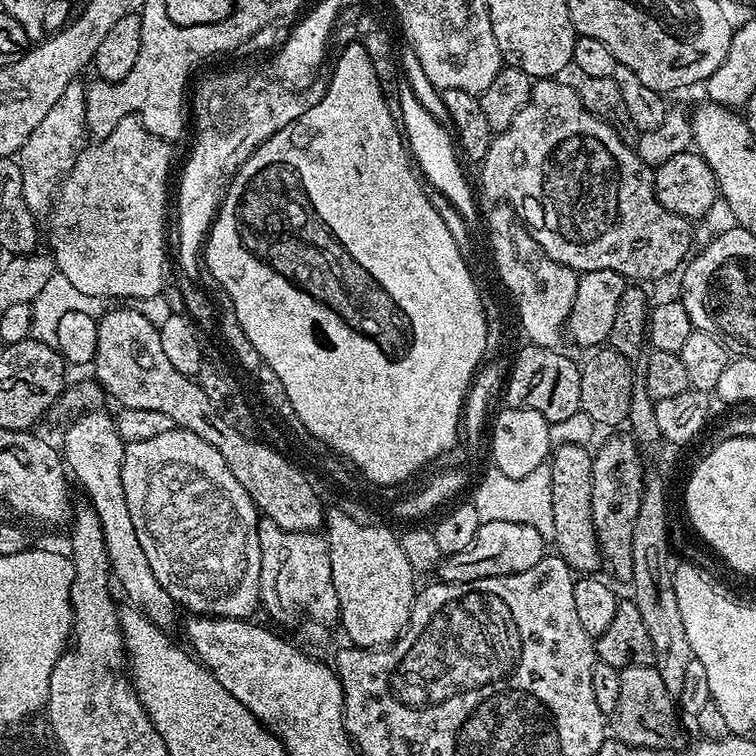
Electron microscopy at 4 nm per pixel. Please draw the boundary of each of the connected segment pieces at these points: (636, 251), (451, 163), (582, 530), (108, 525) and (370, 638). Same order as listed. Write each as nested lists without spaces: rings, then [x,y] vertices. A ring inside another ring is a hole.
[[[540,78],[533,83],[530,98],[526,102],[526,106],[522,106],[522,110],[518,110],[518,114],[514,114],[514,122],[510,122],[510,126],[506,126],[506,130],[493,135],[492,145],[479,165],[481,168],[480,174],[478,174],[478,184],[487,184],[487,190],[491,192],[492,196],[507,197],[507,200],[511,201],[511,205],[515,205],[518,209],[518,214],[522,218],[526,218],[528,224],[535,228],[535,239],[540,240],[540,243],[548,248],[548,252],[552,253],[554,260],[559,264],[565,264],[567,268],[573,268],[578,274],[594,270],[614,270],[619,276],[623,276],[629,281],[644,282],[640,280],[656,280],[659,276],[668,276],[676,267],[677,271],[689,259],[690,253],[693,251],[692,228],[688,225],[691,224],[689,217],[674,214],[660,205],[656,197],[653,169],[640,161],[633,145],[624,144],[622,138],[618,138],[616,131],[610,126],[606,126],[606,122],[594,118],[594,114],[586,111],[582,106],[579,91],[573,85],[571,88],[570,85],[563,84],[562,81],[563,79],[560,78]]]
[[[402,78],[398,84],[398,96],[401,103],[402,132],[405,137],[409,153],[419,157],[417,169],[421,175],[454,206],[455,210],[466,220],[468,224],[475,223],[474,201],[472,186],[467,182],[458,148],[451,131],[424,106],[416,96],[415,90],[408,84],[408,80]]]
[[[557,444],[550,456],[552,465],[552,493],[554,494],[554,534],[555,551],[568,563],[576,574],[592,574],[602,564],[600,545],[596,542],[596,532],[592,528],[592,457],[593,453],[582,444]]]
[[[97,410],[77,416],[69,424],[72,425],[64,432],[62,459],[67,471],[71,475],[73,472],[84,487],[88,494],[87,501],[98,514],[98,522],[102,522],[102,538],[110,558],[112,580],[120,583],[127,603],[139,608],[151,624],[162,630],[172,630],[176,624],[178,606],[174,598],[162,590],[162,582],[154,578],[154,569],[146,558],[146,550],[142,550],[142,542],[138,542],[138,530],[134,530],[130,506],[126,506],[126,490],[122,490],[122,462],[126,445],[118,434],[115,419],[111,415],[107,416],[104,410]]]
[[[329,507],[326,512],[326,529],[328,528],[328,537],[326,543],[330,550],[330,574],[334,578],[334,590],[338,590],[338,606],[340,607],[340,618],[338,621],[339,627],[344,627],[344,632],[349,636],[351,643],[357,648],[374,648],[377,646],[387,646],[400,637],[404,627],[408,624],[408,619],[412,613],[412,604],[416,600],[418,591],[417,577],[412,571],[410,562],[406,558],[405,552],[402,551],[399,535],[394,531],[391,532],[384,524],[363,524],[360,520],[355,520],[352,516],[347,516],[340,508]]]

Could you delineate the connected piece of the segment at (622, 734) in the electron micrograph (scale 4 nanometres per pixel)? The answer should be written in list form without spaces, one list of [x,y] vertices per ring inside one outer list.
[[[636,665],[621,669],[622,693],[618,706],[610,716],[610,730],[613,737],[624,744],[639,748],[665,747],[676,726],[674,698],[666,690],[665,682],[659,677],[653,665]]]

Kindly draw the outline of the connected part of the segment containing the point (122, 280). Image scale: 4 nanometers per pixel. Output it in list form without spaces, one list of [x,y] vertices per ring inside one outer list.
[[[135,115],[131,116],[120,116],[117,119],[117,124],[113,126],[112,129],[109,130],[108,133],[105,134],[104,140],[100,140],[97,144],[92,144],[88,149],[81,151],[79,155],[77,155],[76,159],[72,161],[72,168],[69,170],[68,175],[64,177],[60,182],[59,189],[54,197],[54,203],[50,209],[50,215],[52,217],[48,220],[48,232],[46,228],[46,236],[52,239],[52,249],[50,249],[50,255],[54,261],[54,268],[59,275],[66,277],[66,279],[73,284],[77,290],[82,290],[82,294],[90,294],[91,296],[98,296],[101,298],[109,298],[108,296],[117,296],[117,301],[120,302],[139,302],[145,300],[146,298],[150,298],[151,296],[159,296],[161,293],[165,291],[164,289],[164,263],[168,260],[168,252],[164,249],[164,219],[168,216],[168,171],[172,168],[172,148],[173,145],[169,143],[169,141],[162,139],[160,136],[155,136],[151,130],[146,127],[145,121],[137,118]]]

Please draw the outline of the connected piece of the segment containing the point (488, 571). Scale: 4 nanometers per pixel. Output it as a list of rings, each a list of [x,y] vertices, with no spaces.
[[[490,522],[481,523],[478,534],[474,534],[474,542],[466,546],[466,550],[458,550],[458,554],[443,557],[438,565],[439,579],[445,584],[454,582],[474,582],[487,576],[509,576],[522,570],[530,570],[546,554],[546,537],[538,534],[534,526],[522,522]]]

